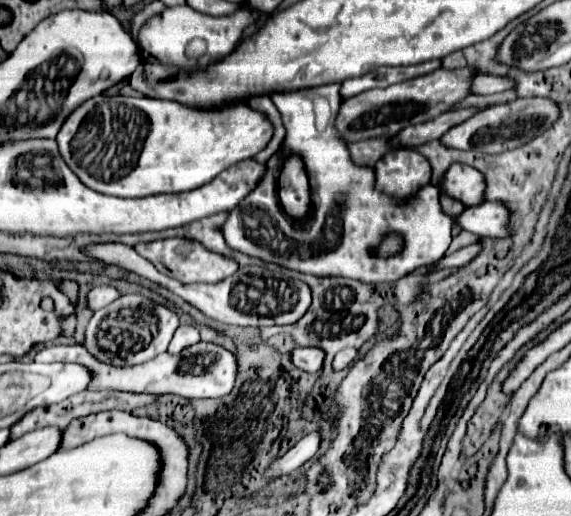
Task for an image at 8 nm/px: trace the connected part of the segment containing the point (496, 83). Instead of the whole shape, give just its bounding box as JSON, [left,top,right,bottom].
[473,73,513,95]

